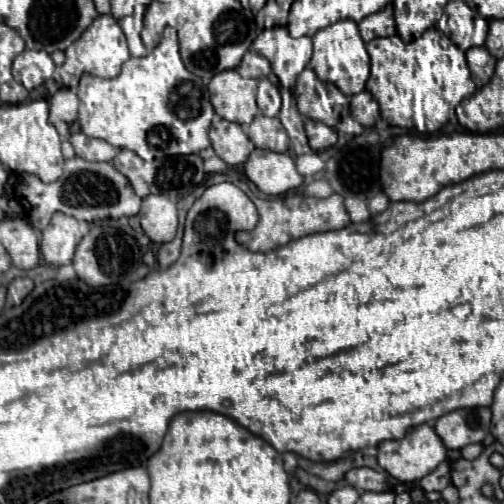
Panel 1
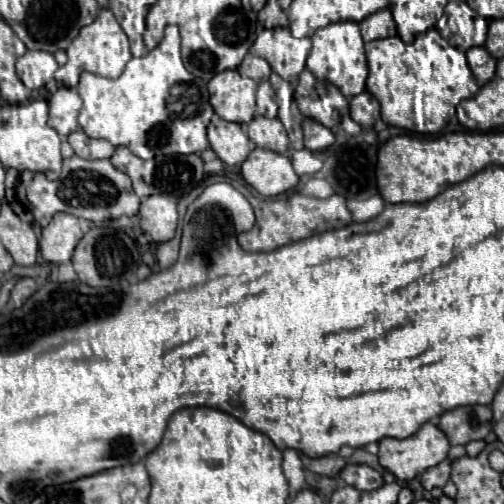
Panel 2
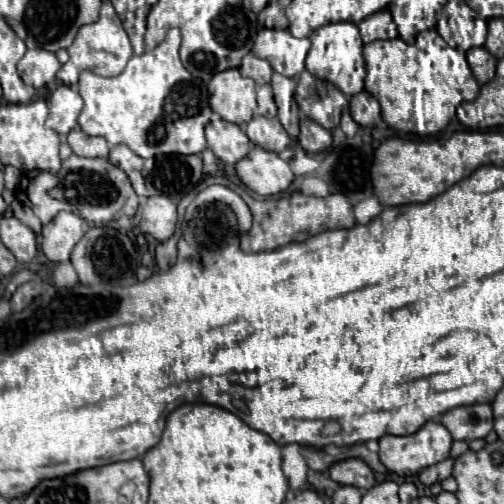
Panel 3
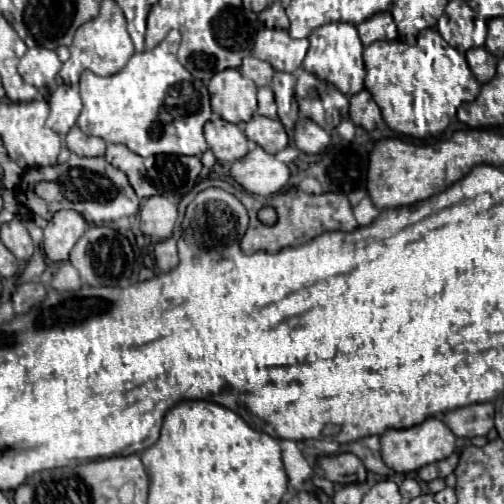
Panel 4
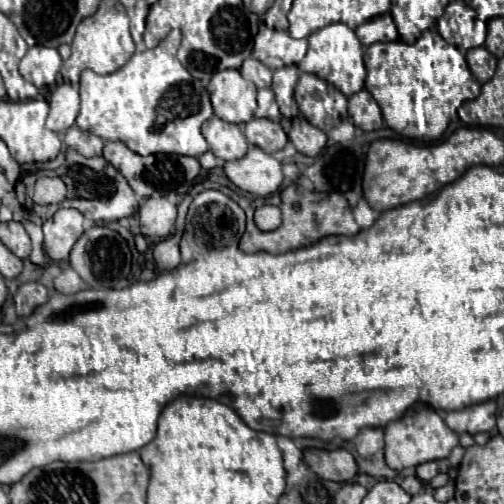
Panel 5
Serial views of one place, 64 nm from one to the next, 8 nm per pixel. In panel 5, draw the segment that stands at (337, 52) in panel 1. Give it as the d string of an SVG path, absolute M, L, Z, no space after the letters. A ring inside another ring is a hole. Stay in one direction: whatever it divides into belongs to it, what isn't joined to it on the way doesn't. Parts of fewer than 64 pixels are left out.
M342 22L330 24L326 28L320 28L314 34L310 34L308 42L310 42L308 52L306 52L304 60L298 64L300 72L310 72L310 74L320 76L328 84L336 86L344 96L352 96L364 88L364 78L366 78L364 48L352 28L348 28Z

